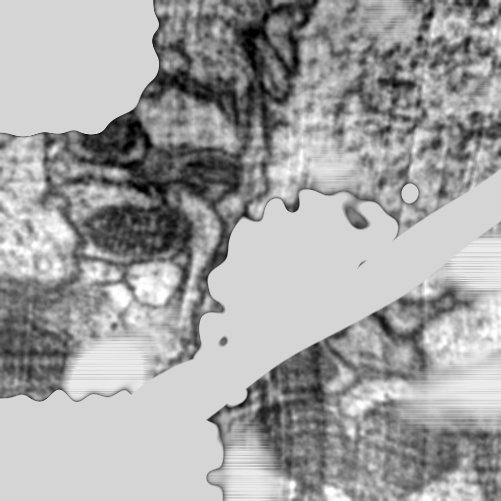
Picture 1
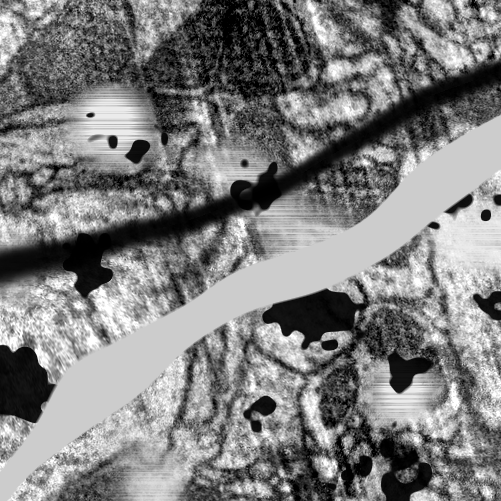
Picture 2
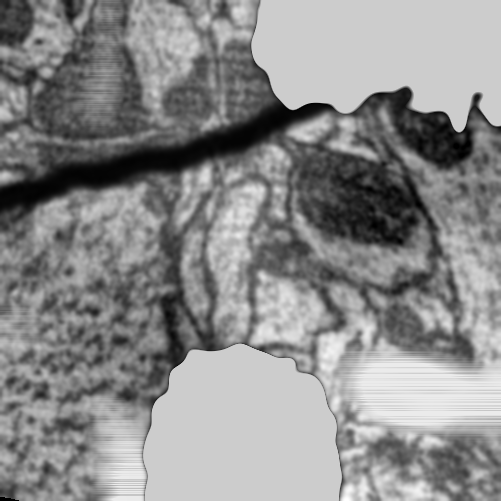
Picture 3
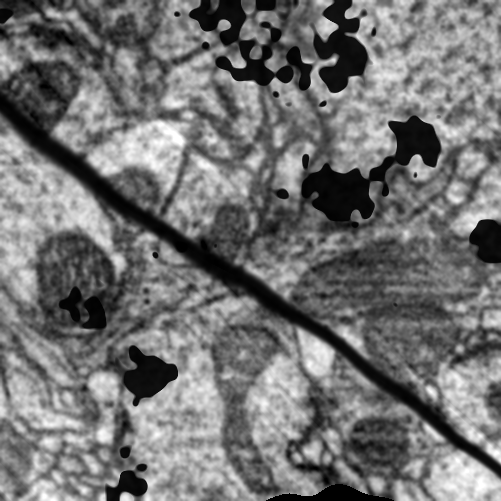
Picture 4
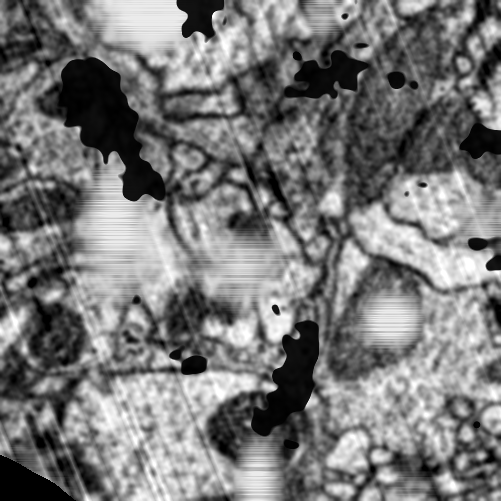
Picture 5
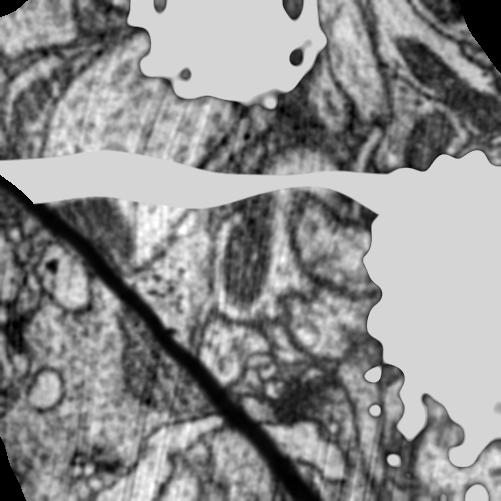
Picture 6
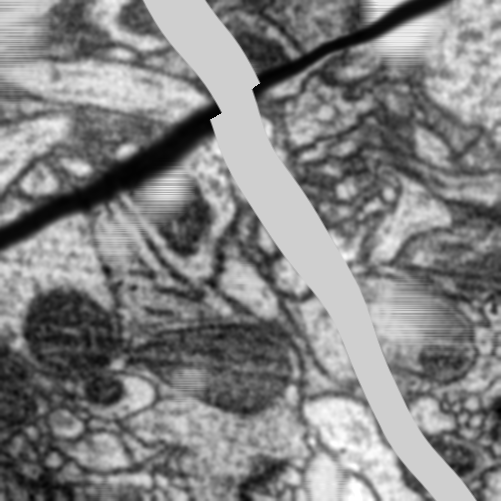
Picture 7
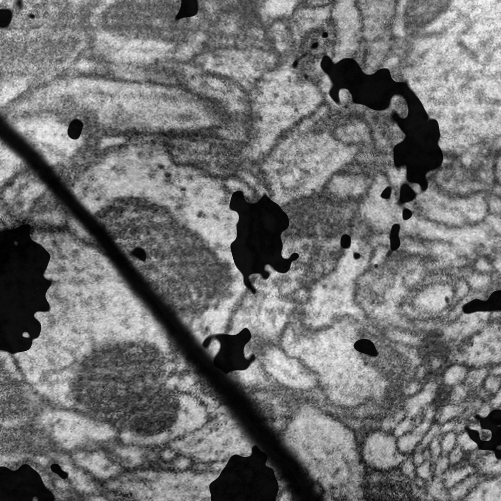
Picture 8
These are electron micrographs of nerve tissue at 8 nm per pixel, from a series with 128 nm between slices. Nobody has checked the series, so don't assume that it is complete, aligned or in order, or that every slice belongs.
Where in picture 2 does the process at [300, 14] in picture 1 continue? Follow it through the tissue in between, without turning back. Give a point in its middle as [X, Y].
[198, 406]

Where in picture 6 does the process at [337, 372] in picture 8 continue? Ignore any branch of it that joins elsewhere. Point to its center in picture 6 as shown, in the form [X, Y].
[268, 485]

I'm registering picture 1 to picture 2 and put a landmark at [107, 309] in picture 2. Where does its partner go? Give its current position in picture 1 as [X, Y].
[353, 62]

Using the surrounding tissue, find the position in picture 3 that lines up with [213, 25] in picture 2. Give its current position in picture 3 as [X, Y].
[206, 52]

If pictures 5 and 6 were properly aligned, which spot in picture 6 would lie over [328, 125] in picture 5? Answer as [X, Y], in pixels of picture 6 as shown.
[323, 460]

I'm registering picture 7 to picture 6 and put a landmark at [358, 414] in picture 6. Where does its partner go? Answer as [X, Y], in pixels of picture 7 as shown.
[385, 161]

